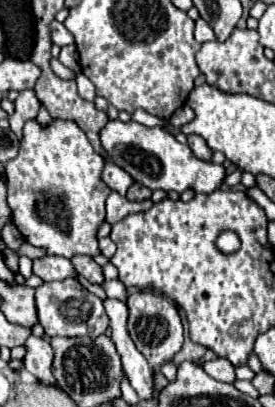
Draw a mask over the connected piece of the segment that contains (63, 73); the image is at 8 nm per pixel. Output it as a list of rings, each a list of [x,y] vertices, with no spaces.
[[[52,57],[50,65],[53,72],[61,79],[75,80],[77,74],[60,63],[57,58]]]

